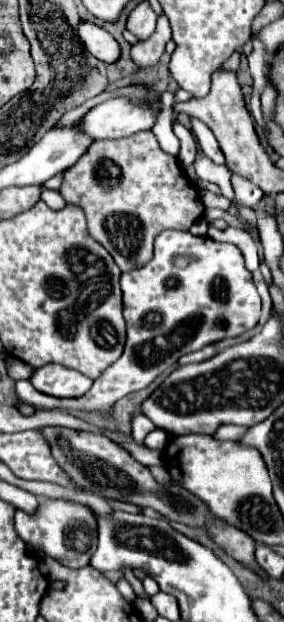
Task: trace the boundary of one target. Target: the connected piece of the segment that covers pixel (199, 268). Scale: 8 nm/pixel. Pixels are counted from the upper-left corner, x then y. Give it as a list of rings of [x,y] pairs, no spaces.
[[[166,230],[154,242],[154,258],[130,272],[122,272],[120,286],[124,294],[124,320],[128,328],[128,340],[124,354],[102,372],[98,380],[94,380],[92,388],[80,398],[54,398],[38,392],[28,380],[16,382],[16,398],[20,404],[30,404],[40,410],[84,410],[84,412],[98,412],[104,416],[112,414],[112,406],[130,392],[146,388],[156,376],[164,370],[172,368],[180,356],[200,350],[212,342],[224,338],[236,338],[242,332],[250,330],[258,324],[260,318],[260,296],[252,282],[250,272],[244,266],[244,258],[240,250],[232,244],[214,242],[208,236],[192,236],[190,232]]]

